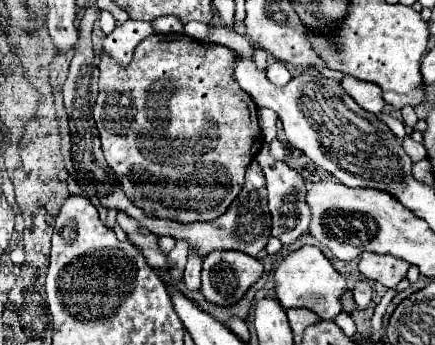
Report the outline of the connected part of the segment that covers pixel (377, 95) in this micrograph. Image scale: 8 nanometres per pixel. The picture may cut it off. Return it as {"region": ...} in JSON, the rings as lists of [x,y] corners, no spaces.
{"region":[[[344,77],[342,87],[368,113],[378,113],[386,105],[384,99],[382,99],[382,89],[374,83],[360,81],[360,79],[354,79],[354,77]]]}

